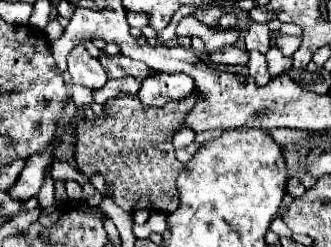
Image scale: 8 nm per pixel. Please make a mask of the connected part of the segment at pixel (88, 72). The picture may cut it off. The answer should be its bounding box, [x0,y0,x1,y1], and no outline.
[68,45,108,89]

